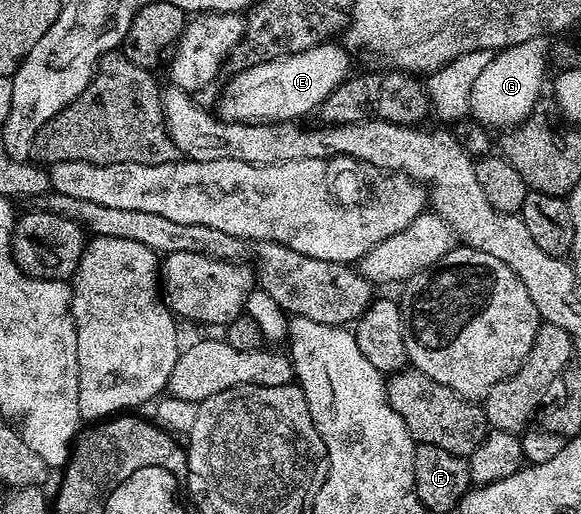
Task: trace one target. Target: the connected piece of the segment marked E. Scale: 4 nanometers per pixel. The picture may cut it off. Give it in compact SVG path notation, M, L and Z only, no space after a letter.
M327 42L302 53L264 61L262 64L243 67L238 74L223 85L217 101L216 114L221 121L268 125L272 122L297 121L319 109L351 73L352 58L336 42Z

